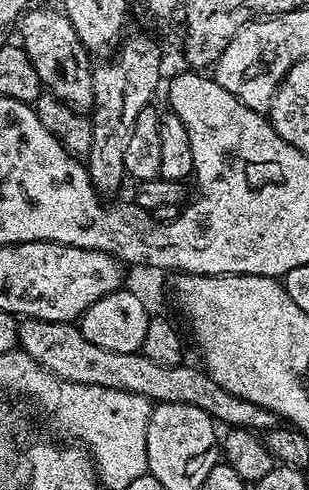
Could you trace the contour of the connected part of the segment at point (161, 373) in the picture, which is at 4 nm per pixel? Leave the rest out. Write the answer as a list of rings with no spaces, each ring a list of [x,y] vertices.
[[[23,318],[18,324],[18,347],[32,361],[44,365],[44,369],[48,369],[64,381],[136,393],[154,405],[196,405],[196,409],[204,409],[204,413],[211,415],[219,424],[226,423],[227,428],[247,427],[250,431],[267,433],[280,423],[276,413],[264,409],[264,405],[252,405],[252,401],[236,397],[214,381],[201,366],[169,367],[158,365],[137,351],[112,353],[112,349],[100,349],[100,345],[92,345],[92,341],[84,337],[77,322],[61,323]]]

